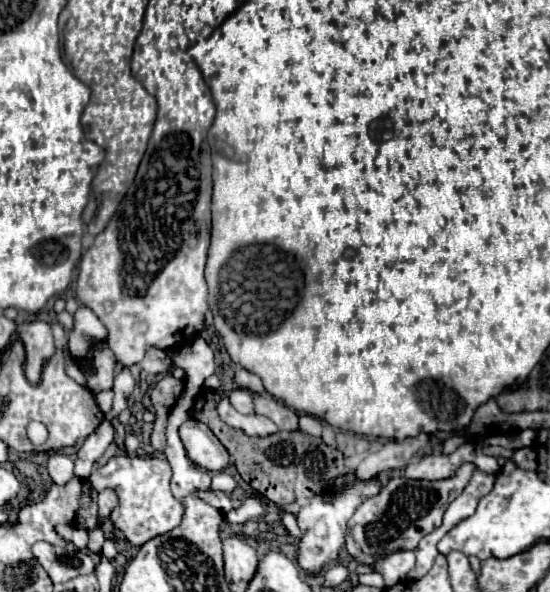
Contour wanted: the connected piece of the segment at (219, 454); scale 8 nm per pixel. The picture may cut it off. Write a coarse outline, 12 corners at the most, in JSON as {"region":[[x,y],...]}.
{"region":[[200,422],[180,428],[188,458],[210,472],[232,464],[228,450]]}

